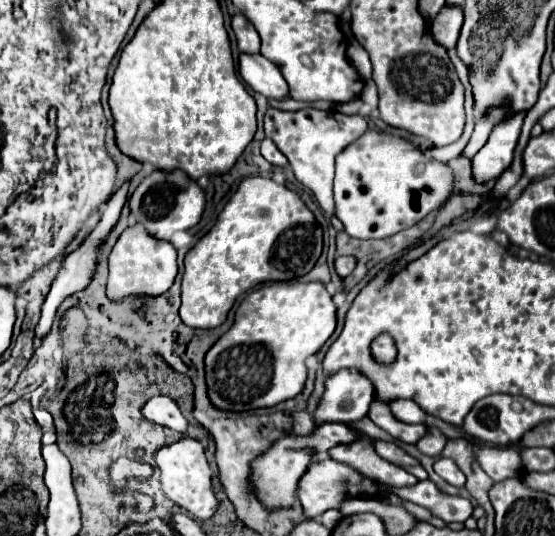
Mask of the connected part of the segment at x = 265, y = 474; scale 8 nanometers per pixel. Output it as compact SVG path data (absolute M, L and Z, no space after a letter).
M327 422L323 426L317 426L307 436L291 434L291 436L279 440L279 442L275 442L273 448L269 448L263 456L259 456L253 462L251 482L255 484L257 496L263 500L263 504L267 508L293 506L293 494L297 490L297 484L299 484L301 476L305 474L307 466L311 464L313 456L315 454L327 454L333 446L337 446L337 444L351 444L355 440L359 440L359 432L351 430L349 426L345 426L341 422Z

